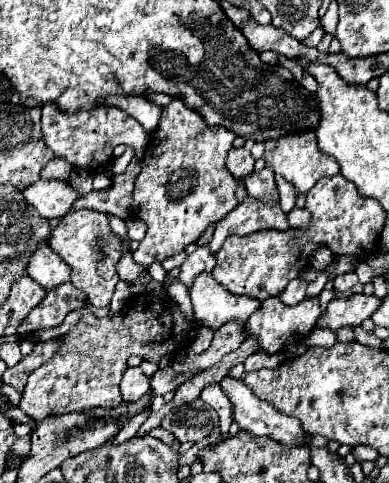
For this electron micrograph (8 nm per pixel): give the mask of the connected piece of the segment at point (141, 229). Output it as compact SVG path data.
M129 217L125 223L127 223L127 235L129 235L129 239L141 241L143 235L145 235L145 223L141 223L141 221L133 219L133 217Z

